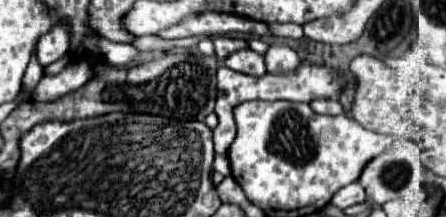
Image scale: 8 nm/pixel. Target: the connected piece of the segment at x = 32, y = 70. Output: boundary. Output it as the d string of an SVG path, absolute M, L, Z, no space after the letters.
M31 56L31 62L29 62L29 66L25 70L25 76L23 76L23 84L25 84L27 92L33 92L41 78L43 78L43 66L39 64L39 60L35 56Z

